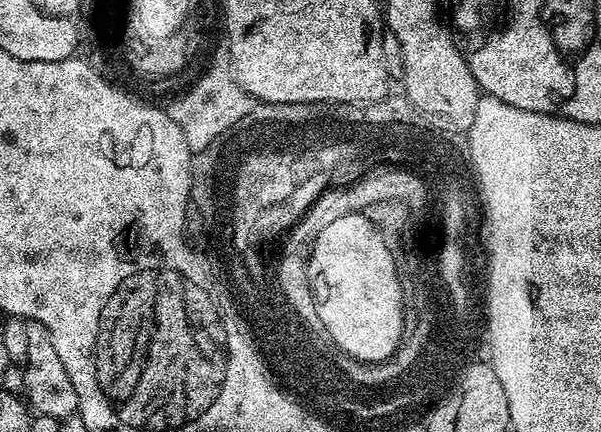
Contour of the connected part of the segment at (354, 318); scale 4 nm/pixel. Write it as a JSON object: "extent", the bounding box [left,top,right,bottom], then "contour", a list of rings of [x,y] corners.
{"extent":[309,212,404,362],"contour":[[[364,212],[343,215],[328,227],[319,231],[309,254],[309,282],[314,301],[318,307],[319,318],[329,325],[328,334],[333,333],[349,353],[365,357],[369,362],[386,362],[396,354],[399,331],[402,331],[404,310],[397,294],[398,280],[390,252],[383,247],[381,231]]]}

